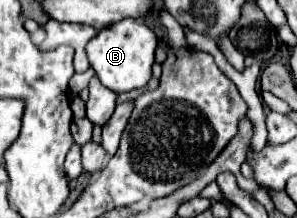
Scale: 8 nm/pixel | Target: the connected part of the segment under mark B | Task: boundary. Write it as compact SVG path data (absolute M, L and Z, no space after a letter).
M123 19L123 21L119 21L119 23L113 23L113 25L101 29L101 31L97 33L97 37L87 43L87 57L89 57L91 67L93 67L95 73L97 73L99 81L101 81L105 87L109 87L109 89L115 91L115 93L127 93L127 91L145 87L145 85L149 83L149 79L153 77L151 67L153 67L153 63L155 63L155 49L157 49L157 47L159 47L159 39L157 39L157 35L153 33L151 27L147 27L145 23L137 23L137 19Z

